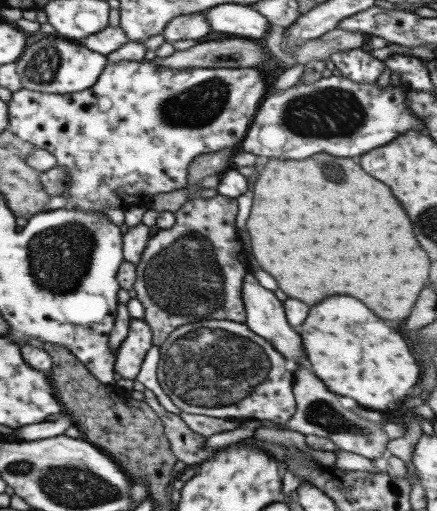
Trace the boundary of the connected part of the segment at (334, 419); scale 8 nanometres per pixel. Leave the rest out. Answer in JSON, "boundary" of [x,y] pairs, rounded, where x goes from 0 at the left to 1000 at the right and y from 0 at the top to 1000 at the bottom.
{"boundary":[[[677,720],[673,755],[666,761],[675,779],[675,808],[650,830],[659,840],[693,851],[719,849],[751,857],[767,869],[769,879],[808,885],[847,900],[886,890],[883,865],[890,857],[872,840],[874,822],[854,812],[833,820],[801,800],[785,798],[773,791],[773,779],[751,767],[705,720]]]}

